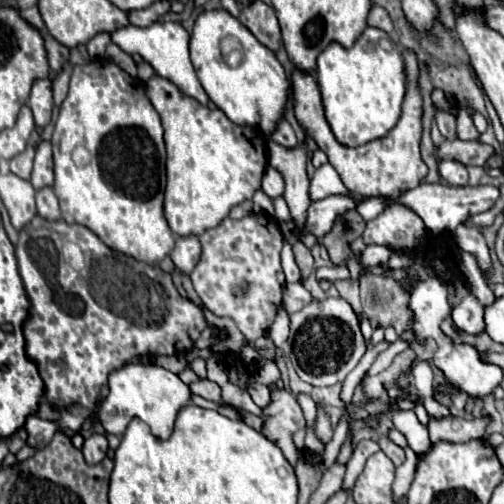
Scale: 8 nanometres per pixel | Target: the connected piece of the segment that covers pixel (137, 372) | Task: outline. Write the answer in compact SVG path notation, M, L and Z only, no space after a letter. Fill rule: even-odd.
M140 362L124 364L122 368L110 372L108 388L110 392L102 402L98 420L108 434L116 434L116 436L124 434L132 418L140 418L150 426L156 438L166 440L172 434L176 414L180 412L180 408L190 404L190 388L178 378L178 374L164 370L162 366L156 364L140 364Z

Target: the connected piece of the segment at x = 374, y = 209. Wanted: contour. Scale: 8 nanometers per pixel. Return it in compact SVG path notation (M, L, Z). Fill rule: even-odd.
M368 198L366 202L362 202L362 206L358 206L358 212L362 214L362 218L368 222L368 220L374 220L380 212L384 210L382 202L374 202L374 198Z

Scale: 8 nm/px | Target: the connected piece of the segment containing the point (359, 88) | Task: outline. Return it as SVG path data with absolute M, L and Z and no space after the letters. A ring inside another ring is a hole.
M366 28L352 48L332 42L320 52L316 62L316 80L326 120L336 140L350 148L386 136L400 118L400 106L406 92L404 60L396 46L390 52L382 50L378 46L380 38L388 38L388 34L378 28Z

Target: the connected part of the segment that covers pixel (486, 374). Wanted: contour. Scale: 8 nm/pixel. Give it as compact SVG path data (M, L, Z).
M442 332L436 338L438 350L434 364L444 372L446 382L470 396L486 396L502 382L502 368L480 358L480 350L472 344L456 344Z

